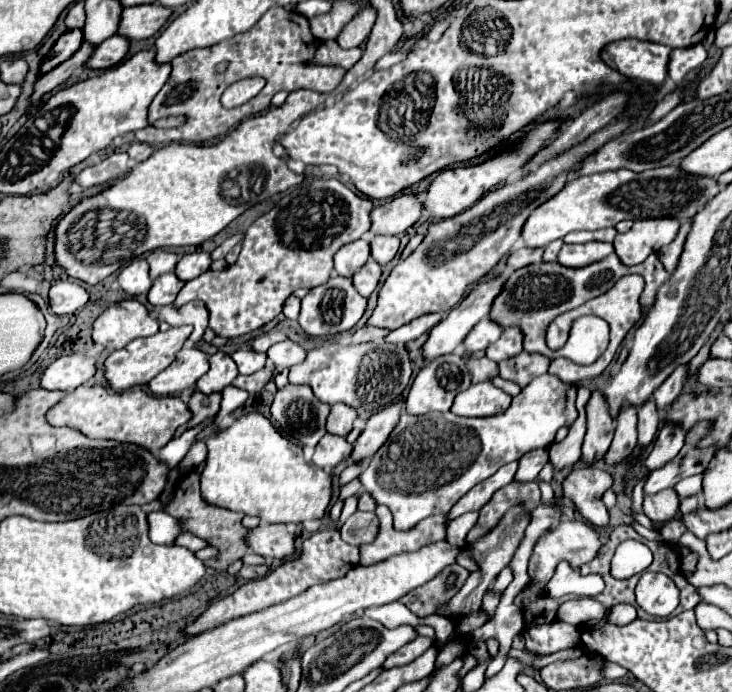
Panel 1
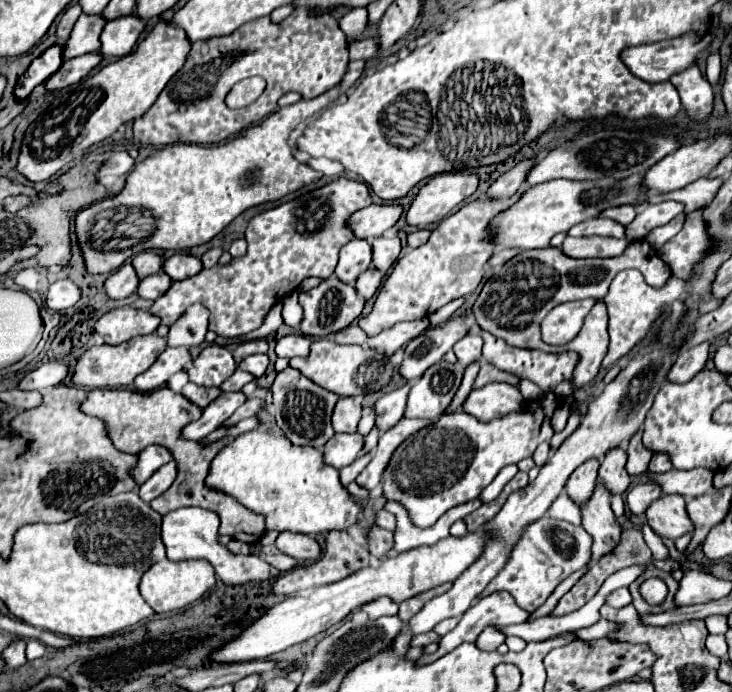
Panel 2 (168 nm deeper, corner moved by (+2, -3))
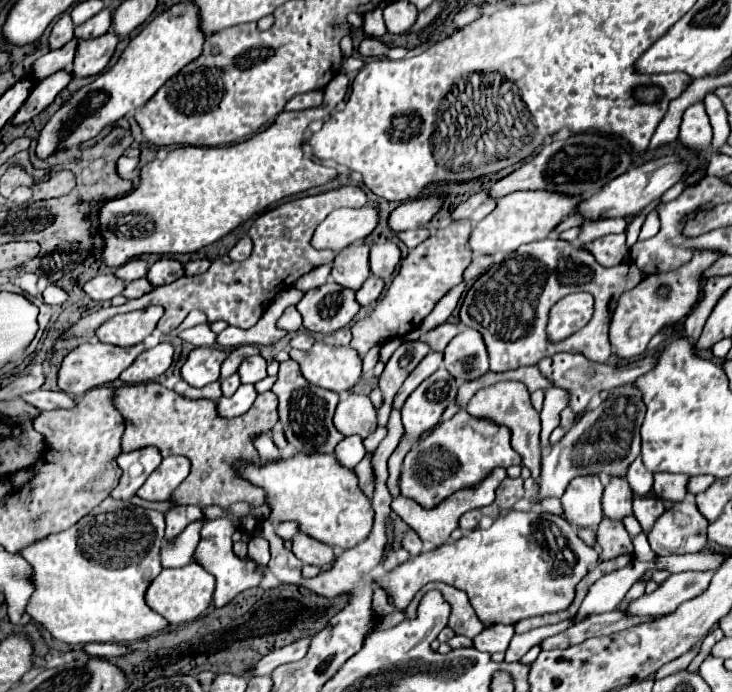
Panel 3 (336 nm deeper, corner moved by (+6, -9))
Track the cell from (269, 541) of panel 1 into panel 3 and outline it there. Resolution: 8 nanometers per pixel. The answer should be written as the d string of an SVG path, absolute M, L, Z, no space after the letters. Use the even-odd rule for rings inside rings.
M298 533L294 537L294 545L292 545L292 551L298 559L302 559L304 563L308 565L318 565L318 567L326 567L334 561L336 553L330 545L326 543L320 543L316 539L312 539L310 535L306 533Z

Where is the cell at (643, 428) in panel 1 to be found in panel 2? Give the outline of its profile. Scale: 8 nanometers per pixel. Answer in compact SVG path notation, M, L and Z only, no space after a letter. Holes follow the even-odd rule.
M642 429L630 439L628 445L628 463L626 463L626 471L632 477L638 477L640 473L644 473L648 469L648 461L652 457L652 451L644 447L642 443Z

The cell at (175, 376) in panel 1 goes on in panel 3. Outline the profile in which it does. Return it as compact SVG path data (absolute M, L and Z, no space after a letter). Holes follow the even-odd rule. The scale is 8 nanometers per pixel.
M158 343L156 347L142 351L134 359L134 363L120 373L118 379L130 385L136 385L140 381L154 381L160 375L164 375L164 371L172 365L172 355L174 349L170 343Z

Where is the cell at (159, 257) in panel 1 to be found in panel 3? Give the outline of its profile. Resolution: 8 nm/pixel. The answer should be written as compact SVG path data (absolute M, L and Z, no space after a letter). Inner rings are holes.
M130 259L128 263L124 263L122 267L116 269L116 277L120 277L122 281L134 281L134 279L140 279L140 277L146 277L146 271L148 271L148 263L142 261L142 259Z

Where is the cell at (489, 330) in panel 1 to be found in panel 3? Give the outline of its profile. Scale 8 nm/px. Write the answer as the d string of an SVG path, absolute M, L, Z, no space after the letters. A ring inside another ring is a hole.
M462 329L444 349L444 367L458 381L472 381L488 371L488 353L476 329Z

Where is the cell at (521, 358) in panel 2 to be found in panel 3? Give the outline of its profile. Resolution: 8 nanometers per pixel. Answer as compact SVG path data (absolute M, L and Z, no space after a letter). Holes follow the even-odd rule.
M556 353L548 359L542 359L538 367L544 373L544 377L548 377L556 387L562 387L562 389L570 391L570 409L576 415L580 415L580 413L584 413L592 395L596 395L600 391L612 391L616 387L634 383L636 377L640 377L648 369L652 369L652 363L654 363L654 357L650 357L650 355L646 355L642 359L634 359L634 361L624 363L624 365L618 367L618 365L610 365L610 363L592 363L580 353Z

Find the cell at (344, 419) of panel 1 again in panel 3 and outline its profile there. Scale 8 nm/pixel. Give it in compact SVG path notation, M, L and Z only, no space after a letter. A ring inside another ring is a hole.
M346 393L336 409L334 425L342 435L362 435L366 439L376 427L376 407L370 397Z

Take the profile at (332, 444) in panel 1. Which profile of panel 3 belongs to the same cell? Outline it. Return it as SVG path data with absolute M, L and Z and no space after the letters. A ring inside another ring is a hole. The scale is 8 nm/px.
M352 435L352 437L346 437L344 441L338 443L336 447L336 457L340 459L340 463L344 463L344 467L348 469L354 469L362 457L366 455L366 449L362 445L362 437L360 435Z

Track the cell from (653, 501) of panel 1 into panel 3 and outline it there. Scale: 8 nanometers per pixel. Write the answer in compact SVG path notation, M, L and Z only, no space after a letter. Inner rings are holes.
M694 501L674 503L648 533L650 547L656 555L698 553L708 547L708 519L698 511Z

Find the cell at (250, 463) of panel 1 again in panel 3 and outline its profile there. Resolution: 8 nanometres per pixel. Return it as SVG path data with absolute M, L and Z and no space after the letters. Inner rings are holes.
M296 453L282 463L266 463L262 467L248 467L248 463L236 463L236 469L244 479L264 487L270 497L270 521L298 521L306 535L324 541L334 547L350 549L364 541L374 525L372 501L358 487L354 469L346 469L338 463L336 455L304 455Z

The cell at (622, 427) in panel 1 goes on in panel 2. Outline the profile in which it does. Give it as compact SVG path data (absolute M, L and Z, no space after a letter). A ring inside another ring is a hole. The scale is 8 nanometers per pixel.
M622 447L610 449L606 453L606 457L600 465L598 477L604 481L604 485L608 487L610 493L622 495L628 489L628 485L632 483L632 477L626 473L624 465L626 465L626 451Z

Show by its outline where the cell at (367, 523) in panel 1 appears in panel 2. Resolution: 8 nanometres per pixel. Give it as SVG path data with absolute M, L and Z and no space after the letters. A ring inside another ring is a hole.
M372 525L366 533L366 549L370 555L384 559L384 553L388 553L388 545L392 545L392 531L386 531L378 525Z

